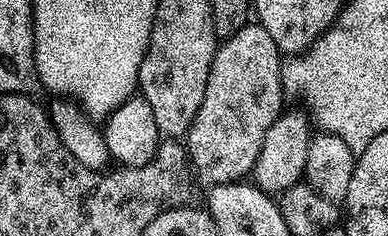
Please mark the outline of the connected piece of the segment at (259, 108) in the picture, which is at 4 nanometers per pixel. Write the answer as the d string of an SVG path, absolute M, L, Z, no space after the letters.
M260 24L234 29L213 57L207 92L193 129L187 135L192 163L213 184L248 179L256 166L267 132L283 113L285 86L281 83L281 49Z

